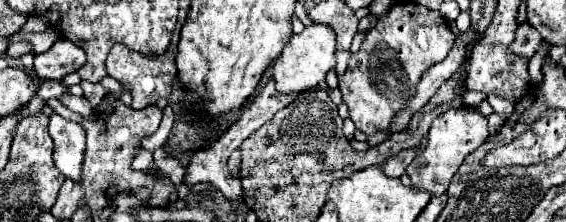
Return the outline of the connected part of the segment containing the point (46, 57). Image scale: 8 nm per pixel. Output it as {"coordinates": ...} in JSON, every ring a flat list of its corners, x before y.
{"coordinates":[[60,38,44,54,38,54,34,60,34,70,40,80,62,80,66,74,76,72,84,66,86,54,74,42]]}

